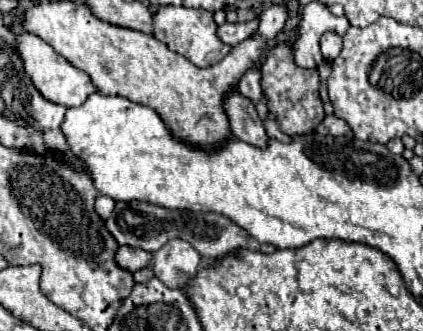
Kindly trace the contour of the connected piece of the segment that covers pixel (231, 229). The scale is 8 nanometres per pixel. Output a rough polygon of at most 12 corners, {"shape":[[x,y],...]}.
{"shape":[[117,202],[105,226],[121,246],[157,252],[171,238],[205,262],[249,234],[215,212]]}

